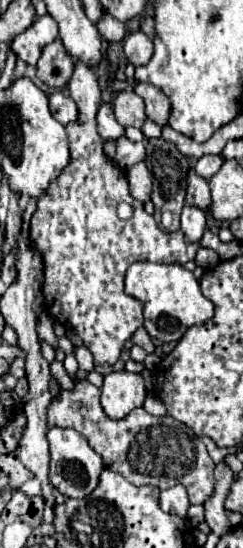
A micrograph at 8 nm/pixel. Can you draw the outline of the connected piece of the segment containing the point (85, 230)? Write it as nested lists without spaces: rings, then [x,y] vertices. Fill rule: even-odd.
[[[76,61],[76,69],[68,83],[68,89],[70,89],[70,97],[78,105],[78,121],[66,125],[72,159],[70,159],[70,165],[62,171],[62,175],[54,183],[50,183],[50,189],[46,191],[46,195],[42,195],[38,199],[38,209],[34,211],[32,221],[30,221],[30,239],[32,239],[34,249],[42,255],[42,263],[44,263],[42,293],[44,293],[44,301],[46,301],[46,305],[44,305],[46,313],[54,321],[58,321],[66,327],[72,327],[78,333],[84,347],[90,349],[90,353],[94,355],[96,365],[110,367],[118,361],[118,357],[124,349],[124,343],[134,335],[134,331],[138,327],[142,327],[142,305],[138,305],[138,301],[134,301],[134,297],[130,297],[124,291],[122,280],[126,269],[134,261],[184,265],[186,261],[194,259],[200,245],[198,243],[188,245],[184,241],[184,233],[180,229],[174,233],[162,231],[158,227],[158,223],[154,221],[154,217],[150,213],[146,213],[144,205],[130,195],[124,171],[120,171],[116,167],[116,163],[110,157],[106,157],[104,141],[102,141],[102,137],[98,137],[98,131],[96,131],[96,111],[100,107],[100,87],[98,87],[94,71],[88,65]],[[122,201],[132,205],[132,209],[134,209],[132,217],[126,221],[120,219],[116,213],[116,207]]]

